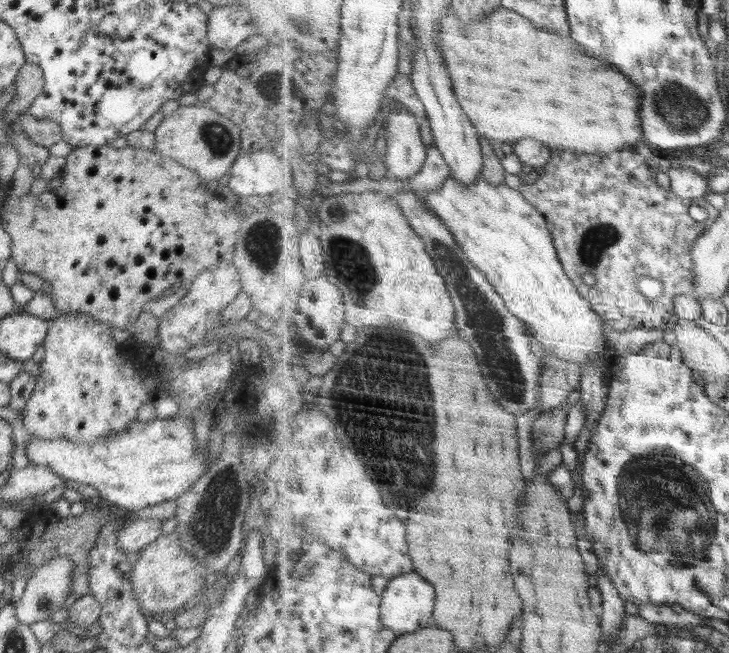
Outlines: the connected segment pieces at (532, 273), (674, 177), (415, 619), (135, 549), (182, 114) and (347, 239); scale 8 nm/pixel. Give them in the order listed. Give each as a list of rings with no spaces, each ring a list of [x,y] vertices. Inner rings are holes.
[[[453,174],[452,178],[447,180],[439,191],[432,191],[428,194],[422,193],[422,195],[424,195],[423,200],[427,202],[427,206],[429,206],[429,208],[431,208],[431,210],[448,225],[450,231],[454,233],[454,237],[456,237],[456,240],[461,245],[466,256],[497,288],[497,291],[501,293],[502,298],[505,298],[508,308],[516,314],[516,316],[519,316],[522,320],[527,322],[531,327],[532,335],[534,335],[538,341],[544,342],[544,346],[548,348],[550,354],[559,356],[570,362],[580,363],[582,368],[586,368],[588,365],[592,365],[590,364],[590,359],[592,358],[592,360],[594,360],[594,354],[596,354],[596,356],[602,356],[602,354],[606,352],[606,344],[608,344],[609,341],[606,339],[606,334],[602,331],[604,330],[605,320],[596,312],[593,304],[581,295],[576,288],[574,281],[568,276],[568,273],[565,271],[565,265],[562,264],[553,233],[550,231],[549,221],[547,221],[546,217],[525,197],[525,194],[521,191],[521,188],[516,181],[510,180],[509,182],[495,185],[485,177],[480,177],[477,180],[477,183],[474,183],[471,187],[467,187],[466,183],[459,181]]]
[[[676,163],[670,169],[669,176],[672,190],[682,198],[701,201],[712,191],[708,177],[698,174],[692,167]]]
[[[412,572],[394,578],[382,594],[382,620],[398,634],[410,634],[430,626],[436,608],[436,588]]]
[[[136,519],[128,527],[117,532],[117,543],[126,554],[138,553],[162,534],[163,521],[158,519]]]
[[[179,105],[172,114],[163,117],[154,133],[156,152],[195,170],[206,184],[224,176],[242,152],[239,128],[225,116],[204,105]]]
[[[342,193],[321,198],[318,237],[327,262],[326,274],[345,294],[347,322],[358,327],[398,328],[420,334],[426,340],[444,340],[456,328],[456,308],[449,284],[439,272],[437,262],[429,253],[425,238],[420,236],[395,197],[385,193]]]

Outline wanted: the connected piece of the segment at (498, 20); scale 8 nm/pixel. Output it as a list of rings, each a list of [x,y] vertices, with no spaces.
[[[501,7],[494,16],[472,24],[460,21],[453,8],[446,11],[442,21],[442,48],[446,48],[446,62],[450,64],[450,74],[454,76],[454,88],[458,88],[458,98],[478,130],[495,143],[516,143],[522,138],[538,138],[553,148],[572,149],[586,154],[612,154],[616,151],[632,149],[640,142],[647,142],[642,124],[642,92],[632,86],[632,80],[624,72],[616,74],[612,64],[596,60],[582,52],[582,44],[572,36],[562,38],[558,33],[542,30],[534,22],[514,10]]]

